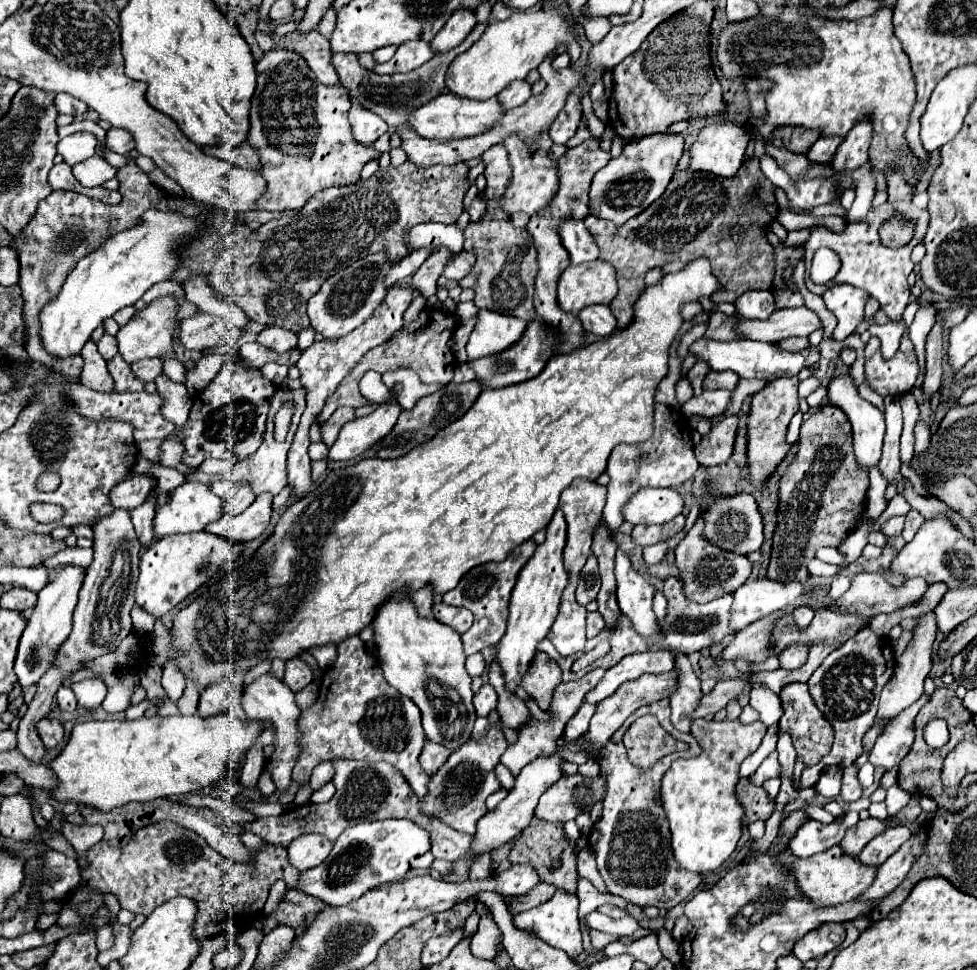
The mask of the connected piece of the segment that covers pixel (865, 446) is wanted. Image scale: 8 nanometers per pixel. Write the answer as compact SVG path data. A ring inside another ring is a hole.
M848 373L844 375L836 375L830 385L828 385L828 399L830 403L834 403L836 407L840 407L850 423L852 423L852 437L854 437L854 455L856 455L856 461L862 469L870 471L872 467L878 465L880 461L880 455L882 455L882 439L884 439L884 413L880 413L872 403L864 401L854 383L852 383L852 377Z

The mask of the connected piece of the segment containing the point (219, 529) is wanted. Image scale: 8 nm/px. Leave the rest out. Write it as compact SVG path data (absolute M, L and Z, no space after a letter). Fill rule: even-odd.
M262 493L244 513L236 517L222 515L218 521L210 523L204 531L224 537L226 541L232 543L246 543L264 533L264 529L270 523L270 513L272 513L272 495Z

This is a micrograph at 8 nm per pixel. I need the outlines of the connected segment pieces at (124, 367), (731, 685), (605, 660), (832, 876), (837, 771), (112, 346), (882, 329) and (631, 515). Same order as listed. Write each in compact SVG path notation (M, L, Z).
M116 355L110 363L108 363L108 371L114 379L114 391L116 393L128 393L128 391L142 391L144 389L144 381L138 381L130 369L130 365Z
M726 679L726 681L718 681L716 687L708 693L708 695L702 695L700 699L700 705L694 713L688 715L688 719L698 719L698 717L706 717L706 715L714 715L716 711L724 709L726 703L732 699L732 697L738 697L742 691L744 691L746 683L744 679Z
M620 617L616 629L604 629L596 639L592 639L588 643L588 649L592 649L600 639L608 639L610 641L610 651L602 657L600 667L610 669L612 665L616 665L622 657L634 653L634 651L646 651L646 643L644 639L632 629L628 617Z
M838 845L824 853L816 853L808 859L798 859L790 851L780 851L776 855L776 863L784 867L796 879L796 885L800 893L804 895L804 899L812 901L820 909L840 905L846 901L854 901L864 889L868 889L868 885L872 885L876 877L876 867L866 867L858 863L854 857L844 855Z
M828 767L822 775L820 781L816 783L816 793L822 797L838 797L840 795L840 779L842 779L842 767Z
M104 333L104 337L98 341L98 351L100 351L100 355L102 355L106 361L110 361L110 359L118 353L116 339L114 339L112 335L106 335L106 333Z
M900 321L900 323L886 323L886 325L872 324L868 331L870 331L870 335L874 335L882 341L882 355L892 357L900 345L900 337L902 337L904 329L906 329L906 323Z
M642 489L624 505L624 521L632 525L664 525L682 513L682 497L672 489Z

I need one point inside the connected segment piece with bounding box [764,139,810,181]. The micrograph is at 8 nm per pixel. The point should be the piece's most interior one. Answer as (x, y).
(795, 165)

